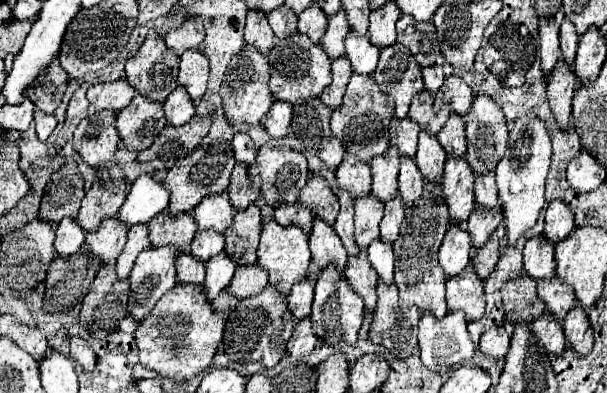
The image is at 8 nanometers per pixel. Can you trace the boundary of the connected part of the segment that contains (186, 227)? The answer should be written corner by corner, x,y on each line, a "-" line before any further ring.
159,214
149,224
151,248
171,246
175,252
183,252
191,246
195,232
197,228
191,216
179,216
179,220
169,220
167,216
163,218
163,214

